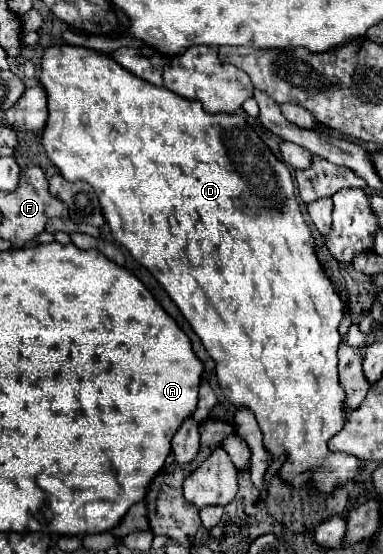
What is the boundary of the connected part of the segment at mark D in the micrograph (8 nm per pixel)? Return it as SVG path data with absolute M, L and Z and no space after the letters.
M55 45L49 47L43 55L41 63L41 85L47 91L49 97L49 119L41 137L41 143L47 151L47 157L59 167L59 173L67 181L83 179L89 185L93 185L95 193L99 195L103 217L111 227L111 235L117 243L121 243L141 265L145 265L153 277L163 285L163 289L169 293L169 297L175 301L175 305L181 309L193 331L199 335L203 347L211 355L211 359L217 363L215 373L219 387L227 401L235 407L243 407L253 411L261 431L263 431L263 445L267 453L275 459L279 455L287 455L283 469L279 475L293 487L303 489L305 485L313 485L317 493L331 493L335 487L353 481L355 475L361 473L363 463L347 453L331 451L327 447L327 441L337 435L347 417L345 417L345 389L341 389L339 371L337 371L337 347L341 343L339 335L339 323L345 315L345 305L341 305L341 297L337 289L333 289L333 281L325 273L317 247L315 237L305 223L299 203L295 199L295 185L289 167L279 161L271 149L259 139L259 135L249 127L249 123L233 113L233 115L209 115L203 111L199 101L189 101L179 95L173 95L165 87L155 87L121 65L117 65L107 53L99 53L85 47L73 47L73 45Z

